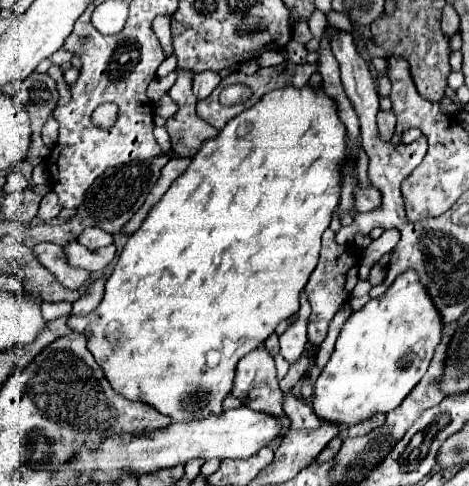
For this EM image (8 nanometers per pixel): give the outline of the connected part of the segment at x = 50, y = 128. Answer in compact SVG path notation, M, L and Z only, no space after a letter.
M49 117L49 121L43 127L43 141L49 149L57 143L57 121L53 117Z

